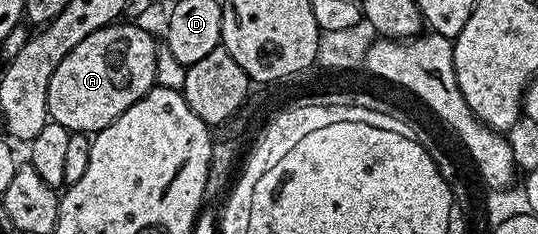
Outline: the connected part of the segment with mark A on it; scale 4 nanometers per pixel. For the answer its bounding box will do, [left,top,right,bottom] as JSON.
[47,22,158,134]

